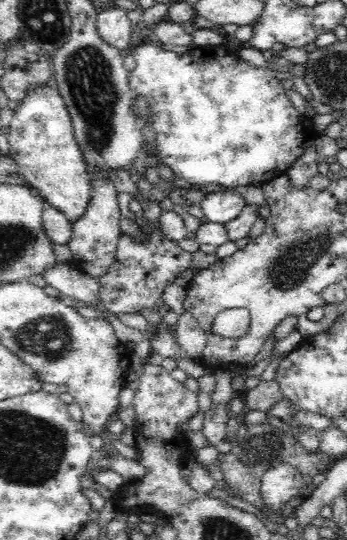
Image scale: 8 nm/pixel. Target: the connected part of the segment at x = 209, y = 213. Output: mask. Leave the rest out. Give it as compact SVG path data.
M224 189L207 195L201 203L201 208L210 222L222 224L236 219L246 204L242 195L233 189Z

